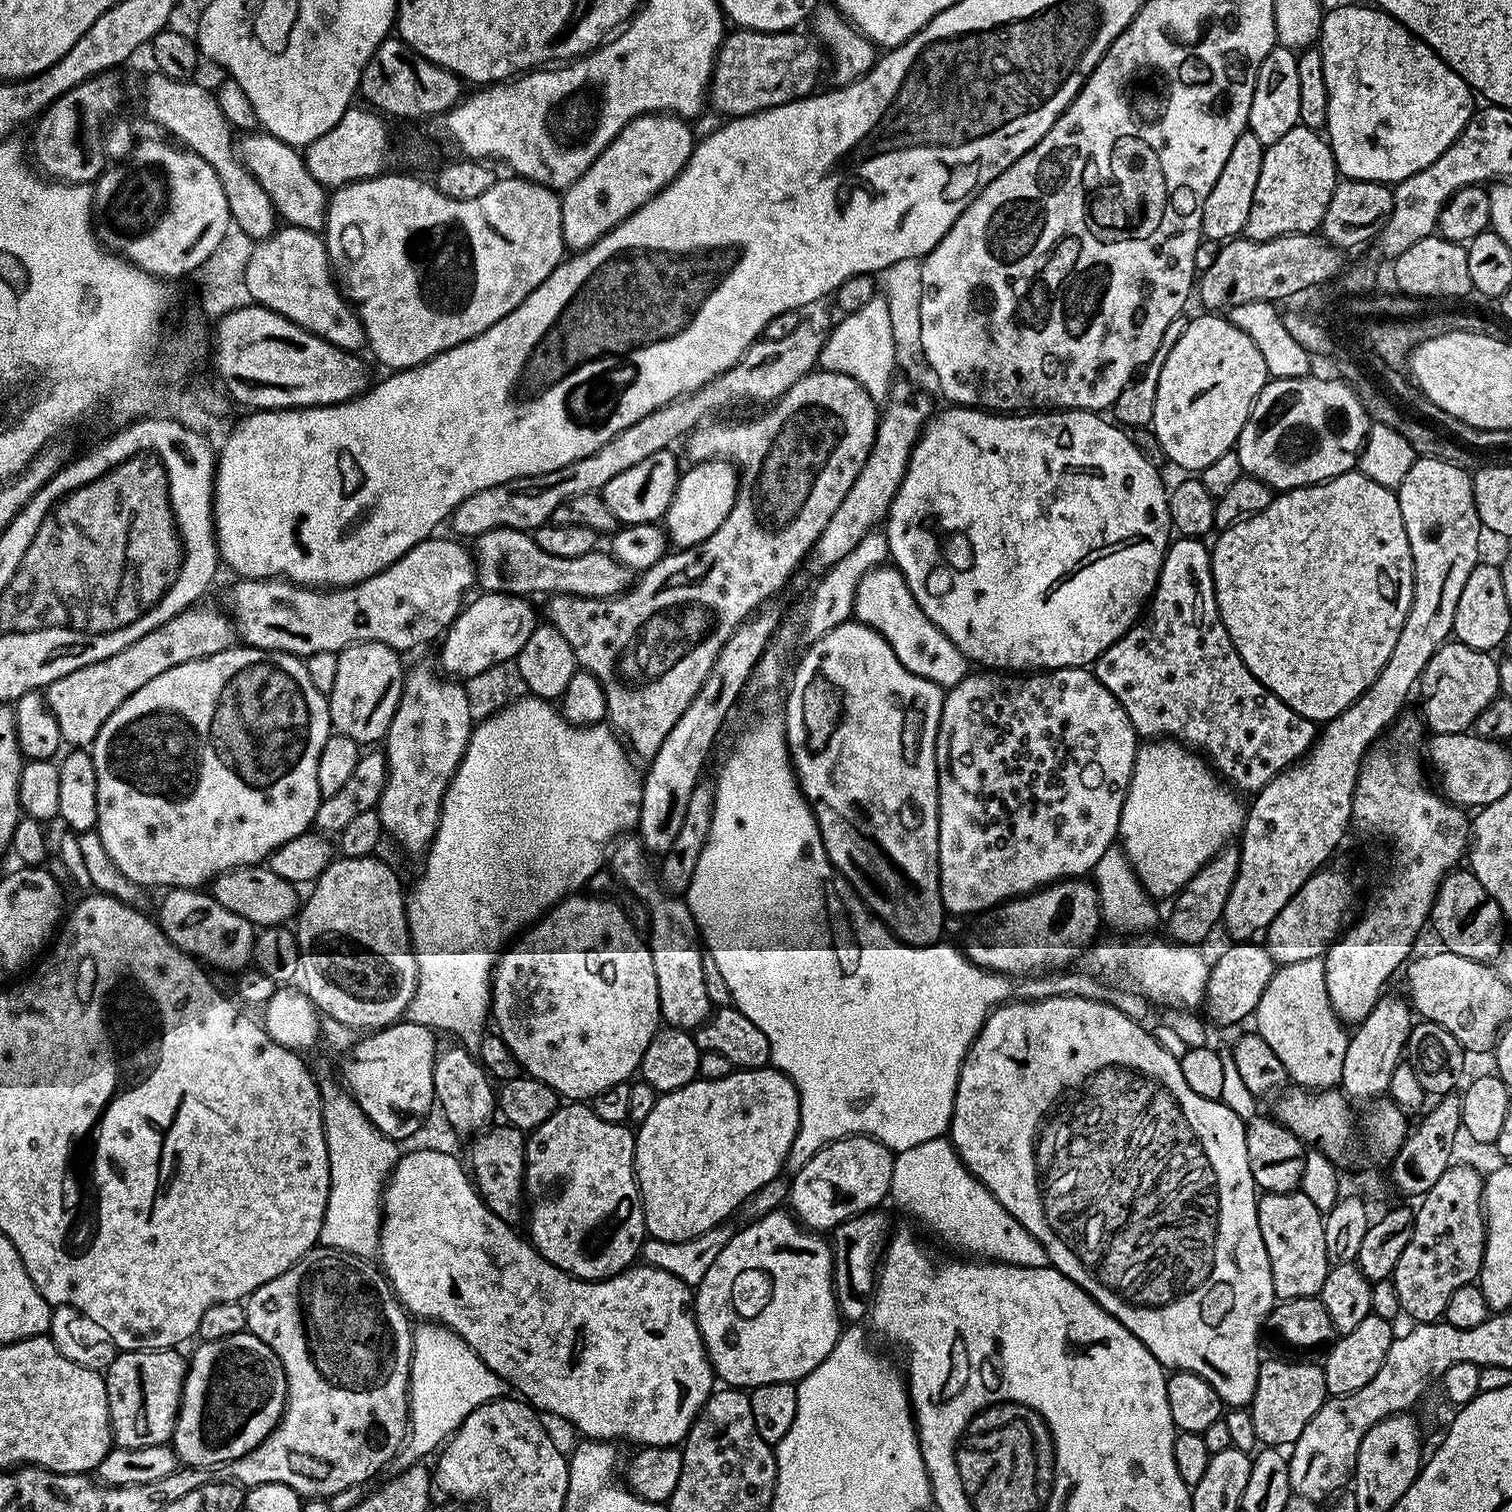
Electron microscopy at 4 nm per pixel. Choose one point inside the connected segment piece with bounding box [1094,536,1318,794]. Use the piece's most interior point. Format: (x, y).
(1177, 674)

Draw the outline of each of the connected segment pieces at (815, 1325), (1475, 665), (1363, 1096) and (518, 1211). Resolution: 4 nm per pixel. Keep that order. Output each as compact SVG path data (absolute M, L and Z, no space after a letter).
M768 1212L761 1220L748 1224L744 1229L733 1231L732 1237L726 1242L722 1254L714 1258L714 1266L706 1270L706 1278L694 1292L694 1315L700 1328L700 1337L704 1340L704 1348L708 1351L708 1361L712 1364L713 1373L724 1379L725 1385L741 1390L751 1390L760 1384L770 1382L799 1382L806 1374L810 1374L834 1350L838 1338L842 1334L842 1317L836 1305L836 1291L832 1285L832 1245L823 1235L817 1234L801 1226L796 1217L784 1212Z
M1445 642L1430 658L1426 670L1420 675L1418 696L1424 699L1423 723L1429 733L1454 734L1469 731L1478 714L1501 695L1500 665L1495 655L1474 650L1459 642Z
M1403 995L1400 996L1381 996L1374 1010L1370 1010L1370 1014L1366 1014L1362 1023L1355 1025L1354 1031L1349 1035L1340 1084L1344 1096L1353 1101L1372 1102L1383 1097L1390 1086L1390 1074L1394 1074L1396 1065L1401 1063L1405 1055L1414 1016L1410 1011L1409 1001Z
M511 1126L504 1128L489 1127L479 1133L476 1145L472 1148L472 1168L470 1164L470 1175L476 1185L476 1191L484 1200L484 1205L498 1218L502 1218L510 1225L519 1225L522 1220L522 1205L525 1203L524 1194L524 1170L525 1170L525 1146L527 1139L525 1133Z

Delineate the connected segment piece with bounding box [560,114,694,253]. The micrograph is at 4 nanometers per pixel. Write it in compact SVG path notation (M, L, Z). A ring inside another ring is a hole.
M671 114L634 118L594 158L592 165L569 188L563 189L562 238L565 249L585 252L598 238L612 232L630 214L653 200L686 166L692 156L694 132L683 119Z

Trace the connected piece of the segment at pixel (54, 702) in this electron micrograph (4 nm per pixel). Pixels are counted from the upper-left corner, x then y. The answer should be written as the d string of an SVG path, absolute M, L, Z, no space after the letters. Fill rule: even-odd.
M200 607L185 608L162 626L150 630L150 634L142 634L138 642L130 642L126 650L118 650L118 654L110 654L110 658L102 658L90 666L70 670L70 674L62 674L62 678L50 682L43 689L42 700L52 713L61 741L68 746L91 746L106 718L110 718L110 714L114 714L130 694L142 690L146 682L158 678L158 674L166 674L166 670L174 670L174 666L201 660L233 647L234 625L231 619L223 611Z

